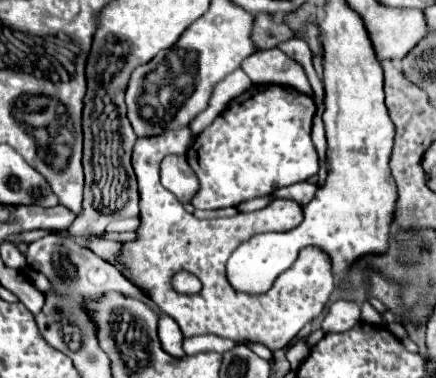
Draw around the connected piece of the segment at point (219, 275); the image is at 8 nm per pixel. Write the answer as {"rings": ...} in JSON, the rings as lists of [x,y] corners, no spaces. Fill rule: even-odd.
{"rings":[[[181,128],[177,132],[163,132],[159,136],[138,138],[135,143],[135,150],[133,150],[133,168],[138,183],[138,190],[140,195],[140,221],[139,228],[137,228],[137,238],[133,242],[121,242],[121,264],[129,270],[129,276],[135,284],[139,284],[149,298],[167,314],[171,316],[181,332],[185,336],[197,336],[197,334],[215,334],[221,338],[229,338],[237,344],[263,344],[271,350],[279,350],[283,346],[287,346],[297,332],[309,324],[313,318],[317,318],[333,288],[335,288],[335,278],[333,278],[333,266],[329,256],[321,250],[321,248],[303,248],[299,252],[299,258],[295,260],[295,264],[285,270],[283,274],[277,276],[277,280],[273,282],[273,286],[263,292],[263,294],[245,294],[245,292],[235,292],[235,288],[229,284],[227,274],[225,274],[225,264],[229,260],[229,256],[233,254],[233,250],[243,244],[245,240],[249,240],[253,234],[261,234],[261,232],[287,232],[295,226],[301,224],[303,220],[303,208],[295,202],[295,200],[273,200],[269,202],[265,208],[255,210],[255,212],[239,212],[233,218],[215,218],[215,220],[199,220],[195,218],[191,212],[187,212],[183,208],[183,204],[169,194],[161,182],[159,182],[159,164],[167,154],[183,154],[187,152],[193,134],[189,138],[189,128]],[[181,270],[187,270],[191,274],[195,274],[203,288],[197,294],[179,294],[173,288],[173,276]]]}

